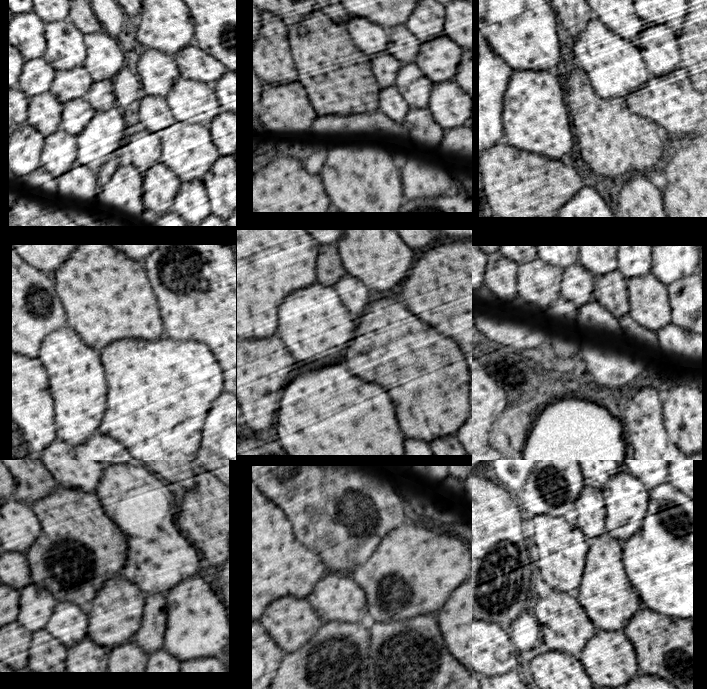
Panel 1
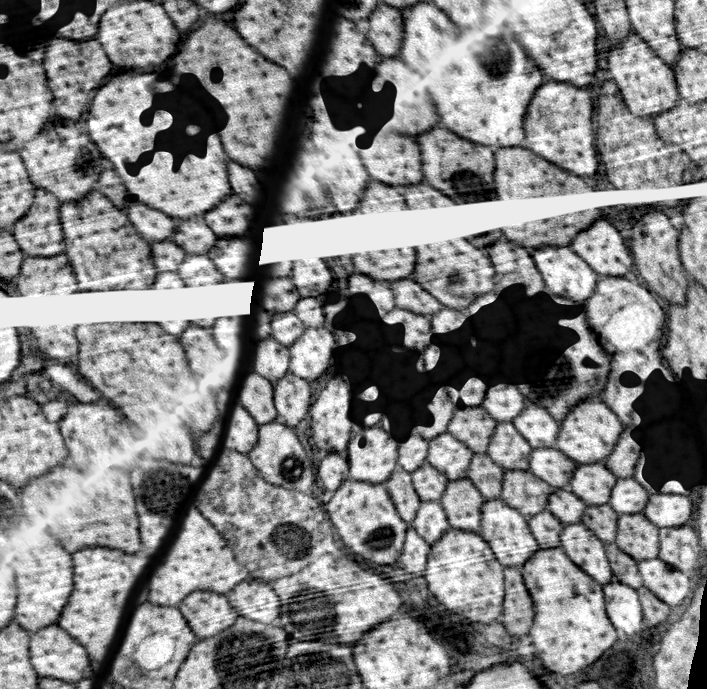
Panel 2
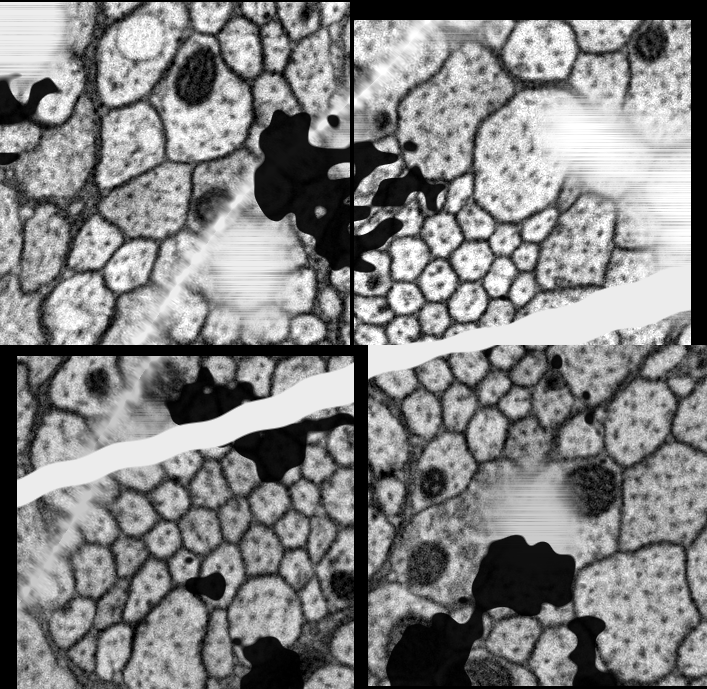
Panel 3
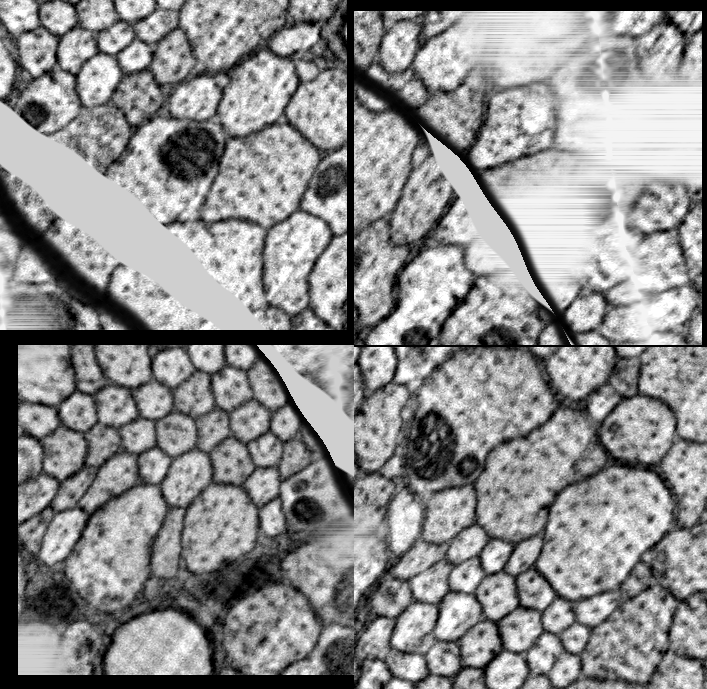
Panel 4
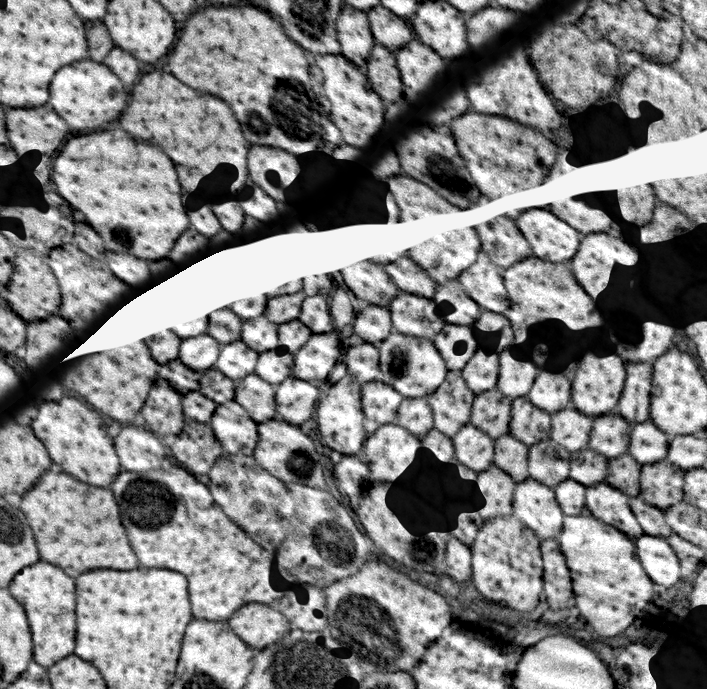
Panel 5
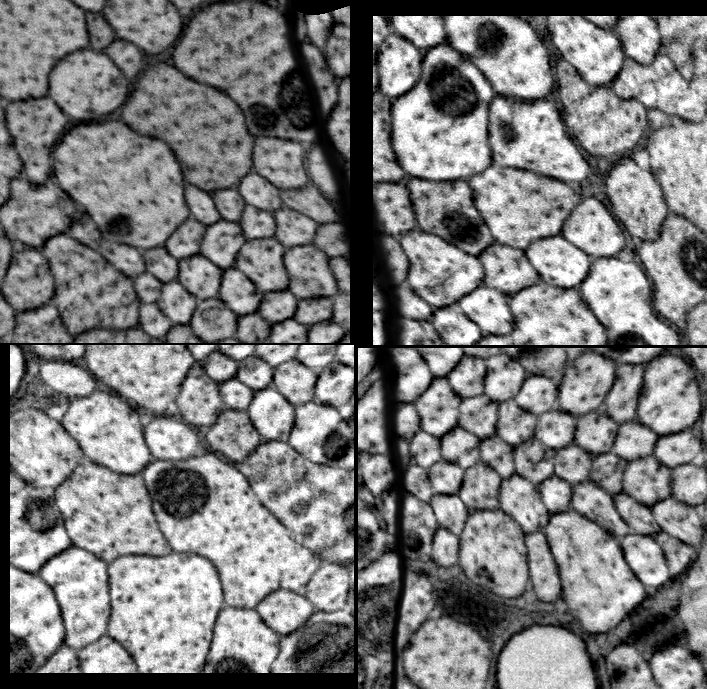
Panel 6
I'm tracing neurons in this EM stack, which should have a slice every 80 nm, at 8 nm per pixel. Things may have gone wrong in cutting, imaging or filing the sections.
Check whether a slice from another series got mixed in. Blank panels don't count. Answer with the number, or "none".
none

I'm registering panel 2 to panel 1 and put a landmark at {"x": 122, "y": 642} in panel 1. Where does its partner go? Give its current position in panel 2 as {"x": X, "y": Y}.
{"x": 591, "y": 462}

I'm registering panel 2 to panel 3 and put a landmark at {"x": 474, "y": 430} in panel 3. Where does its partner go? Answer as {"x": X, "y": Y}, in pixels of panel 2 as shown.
{"x": 244, "y": 422}

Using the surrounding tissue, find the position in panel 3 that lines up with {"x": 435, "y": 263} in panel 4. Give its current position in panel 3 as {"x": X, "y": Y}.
{"x": 75, "y": 292}

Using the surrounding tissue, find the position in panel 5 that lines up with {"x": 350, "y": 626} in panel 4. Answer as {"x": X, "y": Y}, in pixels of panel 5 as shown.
{"x": 383, "y": 669}

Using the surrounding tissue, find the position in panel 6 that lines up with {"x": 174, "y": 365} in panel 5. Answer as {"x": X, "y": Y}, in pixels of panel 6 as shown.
{"x": 214, "y": 354}

